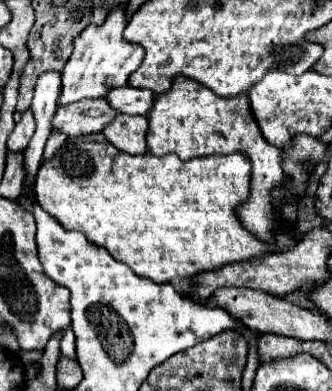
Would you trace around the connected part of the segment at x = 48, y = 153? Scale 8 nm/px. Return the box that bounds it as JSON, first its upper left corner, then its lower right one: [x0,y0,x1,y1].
[44,131,66,159]

